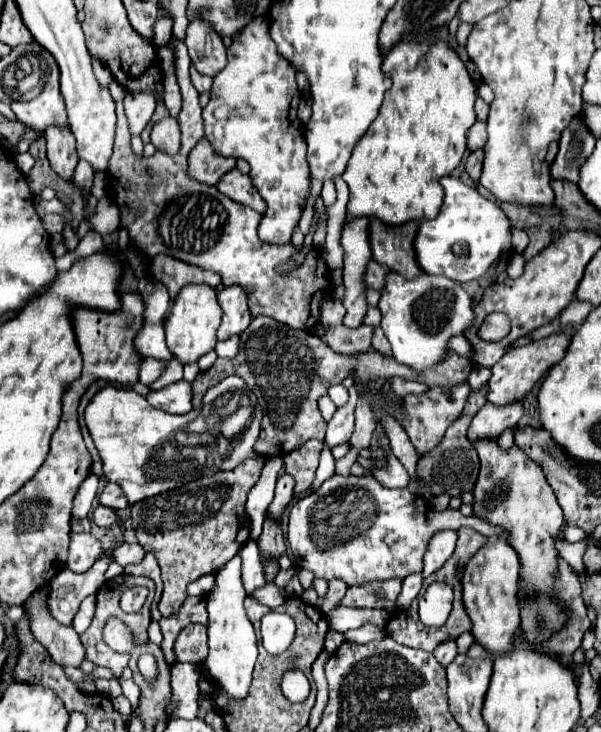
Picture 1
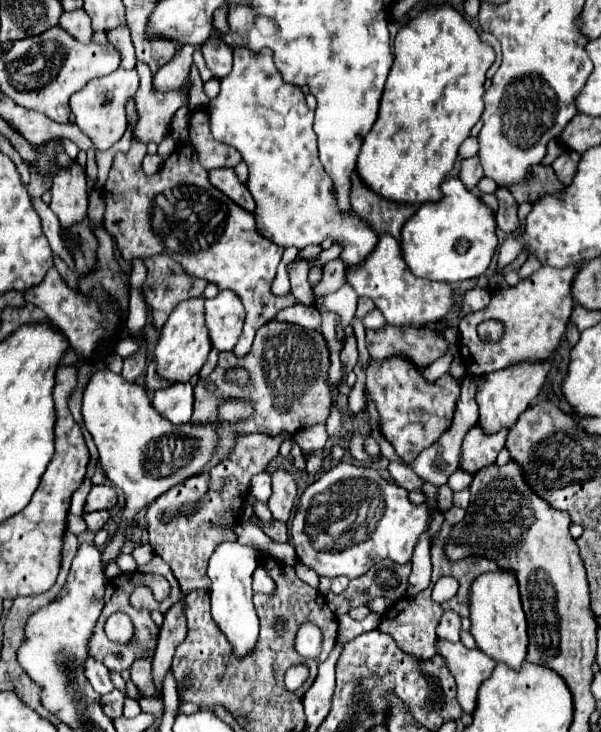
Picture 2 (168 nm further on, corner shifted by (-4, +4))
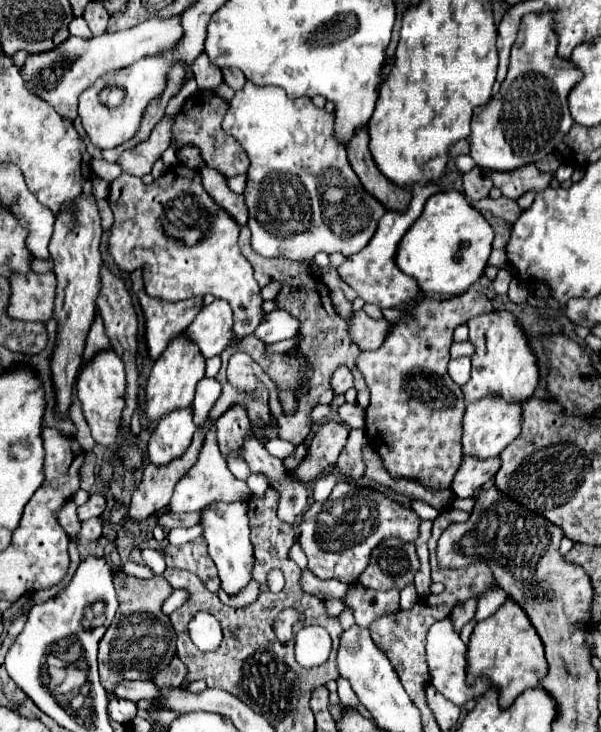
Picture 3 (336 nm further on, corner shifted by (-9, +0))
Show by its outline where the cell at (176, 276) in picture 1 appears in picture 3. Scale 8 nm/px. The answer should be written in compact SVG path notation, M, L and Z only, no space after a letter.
M142 269L132 271L130 279L132 279L132 289L138 295L138 301L144 309L146 343L148 343L150 357L158 359L160 353L170 343L170 339L174 335L178 335L180 331L184 331L194 321L194 317L202 309L202 297L192 297L192 299L186 299L186 301L168 303L168 301L150 297L144 291Z

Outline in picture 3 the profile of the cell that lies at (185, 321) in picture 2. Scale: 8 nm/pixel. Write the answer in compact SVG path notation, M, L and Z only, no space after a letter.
M178 333L174 337L174 341L168 343L166 351L162 353L162 357L156 359L152 373L148 377L148 385L146 385L146 399L144 399L144 413L148 415L148 419L156 421L160 417L164 417L166 413L170 413L172 409L182 409L192 405L194 401L194 391L196 391L196 383L204 377L204 357L200 353L200 349L196 349L196 343L192 339L188 339L184 333Z

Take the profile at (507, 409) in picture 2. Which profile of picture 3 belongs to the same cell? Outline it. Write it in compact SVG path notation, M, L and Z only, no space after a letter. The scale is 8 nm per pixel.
M488 395L480 401L472 401L466 407L464 415L464 433L462 433L462 447L464 455L474 455L480 459L498 457L502 449L512 443L520 435L522 423L522 403L520 401L504 401L500 395Z

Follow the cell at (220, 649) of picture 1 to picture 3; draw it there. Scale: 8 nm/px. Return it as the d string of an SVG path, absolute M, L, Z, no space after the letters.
M236 501L236 503L214 503L204 509L202 513L202 527L204 527L204 539L208 543L208 553L214 559L218 567L218 577L222 581L222 589L234 597L238 595L248 581L252 579L254 569L254 553L250 543L250 527L248 527L248 503Z

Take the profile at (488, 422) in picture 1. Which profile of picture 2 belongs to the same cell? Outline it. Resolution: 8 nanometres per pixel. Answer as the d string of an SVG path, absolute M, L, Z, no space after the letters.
M475 425L463 439L459 469L469 475L475 475L483 467L493 465L499 451L505 445L507 433L509 433L509 429L501 429L495 435L485 435L483 429L479 429L479 425Z

